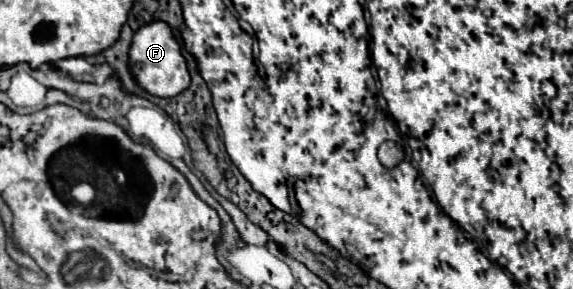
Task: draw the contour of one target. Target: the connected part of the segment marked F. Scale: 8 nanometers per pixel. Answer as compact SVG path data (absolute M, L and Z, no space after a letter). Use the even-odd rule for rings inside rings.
M163 20L145 24L143 28L139 28L139 32L135 32L129 60L131 60L131 68L135 72L139 86L155 96L171 98L171 96L177 96L179 92L183 92L191 84L187 60L181 54L181 46L179 46L177 38L173 36L171 26Z

